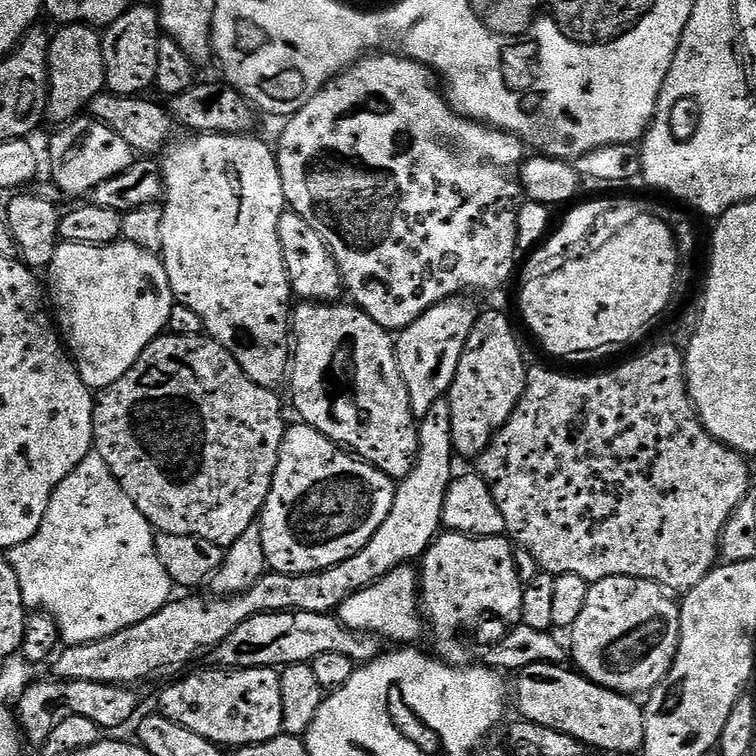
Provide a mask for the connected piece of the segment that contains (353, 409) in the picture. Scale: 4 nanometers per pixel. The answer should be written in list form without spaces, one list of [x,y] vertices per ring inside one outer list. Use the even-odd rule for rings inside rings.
[[[300,302],[295,305],[290,317],[290,332],[294,337],[294,347],[290,352],[290,385],[292,384],[292,404],[301,421],[318,430],[334,443],[351,450],[359,459],[374,465],[379,472],[386,473],[394,482],[404,480],[414,470],[414,462],[418,458],[418,420],[412,415],[412,403],[406,390],[406,382],[402,382],[402,374],[398,374],[396,361],[396,345],[389,329],[378,326],[374,318],[366,315],[355,303],[347,302]]]

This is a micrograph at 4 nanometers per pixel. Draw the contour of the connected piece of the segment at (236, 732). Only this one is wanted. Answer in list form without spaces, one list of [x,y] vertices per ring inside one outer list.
[[[211,667],[170,685],[160,696],[159,715],[228,750],[270,742],[283,733],[282,682],[277,669]]]

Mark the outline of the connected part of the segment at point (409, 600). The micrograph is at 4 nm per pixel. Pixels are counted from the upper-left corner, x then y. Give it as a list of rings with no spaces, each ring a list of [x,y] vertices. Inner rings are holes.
[[[412,566],[395,568],[390,570],[390,574],[383,576],[378,582],[350,594],[346,602],[342,602],[338,609],[338,619],[340,619],[350,630],[355,632],[369,632],[380,637],[385,642],[397,640],[397,645],[408,646],[420,636],[420,631],[425,631],[426,624],[422,619],[422,605],[420,602],[420,577],[417,569]]]

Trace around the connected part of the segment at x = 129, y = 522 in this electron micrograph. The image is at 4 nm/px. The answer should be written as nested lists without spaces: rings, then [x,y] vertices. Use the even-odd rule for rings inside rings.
[[[89,458],[78,462],[78,466],[54,490],[54,494],[50,498],[50,506],[46,510],[46,518],[42,518],[42,526],[38,526],[38,534],[34,534],[34,538],[30,538],[18,546],[7,549],[6,555],[10,566],[14,566],[14,574],[18,574],[18,582],[22,586],[24,607],[29,610],[47,612],[55,620],[56,627],[60,629],[60,639],[65,645],[89,644],[95,640],[110,638],[110,634],[118,634],[118,630],[126,630],[130,626],[142,622],[142,618],[150,618],[150,614],[158,614],[158,610],[162,610],[162,606],[166,606],[174,596],[174,585],[170,574],[166,574],[166,566],[162,566],[156,553],[156,536],[152,523],[145,518],[142,510],[138,510],[138,506],[134,506],[134,502],[130,502],[130,498],[126,498],[122,486],[118,486],[114,474],[110,474],[110,466],[106,466],[106,462],[102,462],[98,458]],[[108,556],[116,561],[108,564]]]

